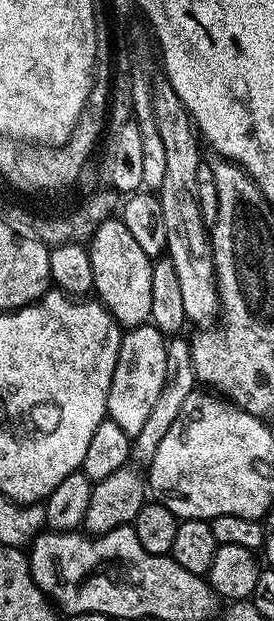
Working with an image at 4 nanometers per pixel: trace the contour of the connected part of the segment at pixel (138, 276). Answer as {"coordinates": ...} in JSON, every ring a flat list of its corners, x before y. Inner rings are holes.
{"coordinates":[[119,217,106,219,98,225,87,244,90,265,94,268,95,298,116,319,121,328,145,326,151,320,153,259,140,248]]}

